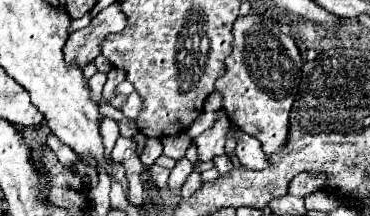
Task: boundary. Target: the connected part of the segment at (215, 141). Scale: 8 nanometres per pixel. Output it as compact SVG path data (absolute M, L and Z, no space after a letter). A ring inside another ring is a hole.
M221 115L213 127L209 127L203 135L195 139L197 149L199 149L199 163L211 161L217 155L225 153L225 133L229 129L229 119L227 115Z

